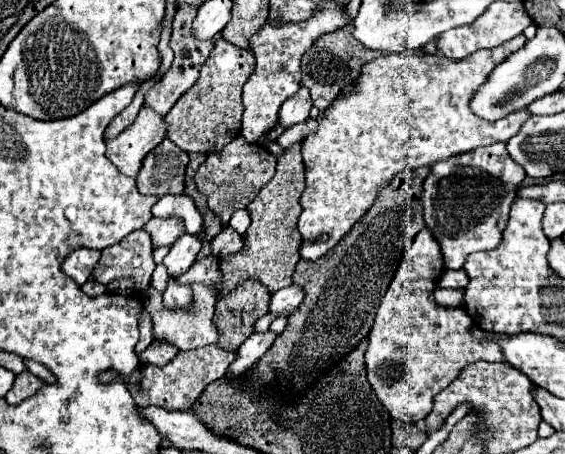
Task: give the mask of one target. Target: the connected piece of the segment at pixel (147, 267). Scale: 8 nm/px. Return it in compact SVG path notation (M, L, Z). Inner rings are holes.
M140 229L120 243L102 249L102 257L94 269L94 279L104 285L114 279L132 279L138 285L150 287L154 267L150 235Z

